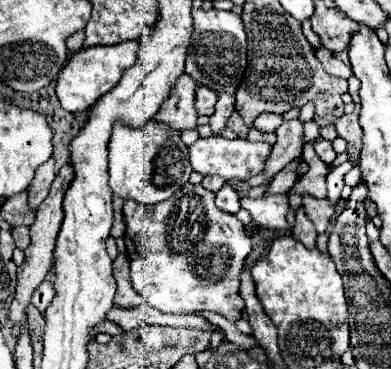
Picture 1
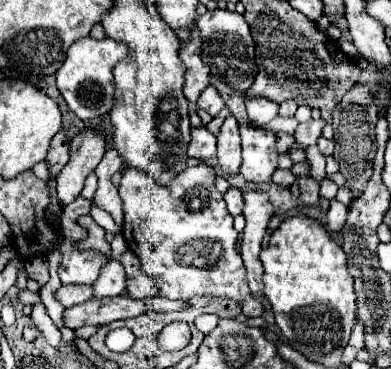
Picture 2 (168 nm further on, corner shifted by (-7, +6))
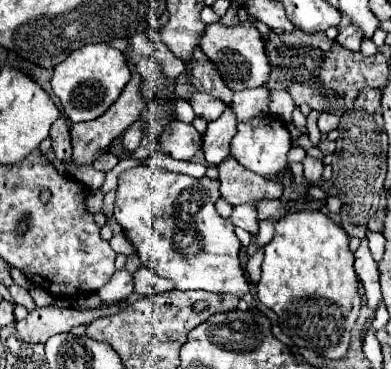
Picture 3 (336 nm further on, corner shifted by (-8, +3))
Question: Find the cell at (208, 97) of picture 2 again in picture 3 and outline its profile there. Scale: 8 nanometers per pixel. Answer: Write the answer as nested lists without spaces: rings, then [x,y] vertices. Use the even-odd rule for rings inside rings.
[[[192,93],[188,101],[190,101],[196,117],[202,117],[206,121],[216,121],[226,109],[226,105],[222,101],[218,101],[216,97],[212,97],[210,93]]]

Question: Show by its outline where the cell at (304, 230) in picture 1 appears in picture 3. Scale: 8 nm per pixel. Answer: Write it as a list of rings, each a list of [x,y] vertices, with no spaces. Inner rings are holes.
[[[306,157],[302,163],[304,163],[304,177],[306,177],[310,183],[318,181],[320,175],[322,175],[324,163],[322,163],[320,159],[312,159],[312,157]]]

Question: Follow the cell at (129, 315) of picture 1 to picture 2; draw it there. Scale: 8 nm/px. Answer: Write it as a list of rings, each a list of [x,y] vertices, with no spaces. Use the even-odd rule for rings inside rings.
[[[127,294],[115,296],[115,298],[91,298],[83,304],[71,306],[65,310],[65,324],[71,330],[77,330],[85,324],[97,324],[103,326],[107,322],[115,320],[127,320],[137,318],[145,312],[179,312],[187,310],[189,302],[175,302],[167,298],[143,298],[133,300]]]

